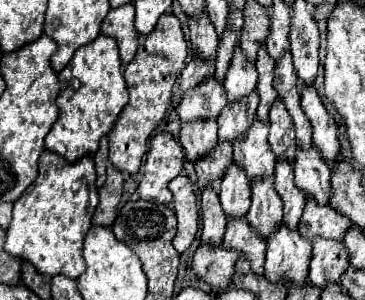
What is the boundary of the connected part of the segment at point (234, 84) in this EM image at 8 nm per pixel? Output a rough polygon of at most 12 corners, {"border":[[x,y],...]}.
{"border":[[236,44],[224,78],[228,102],[256,88],[254,62]]}

